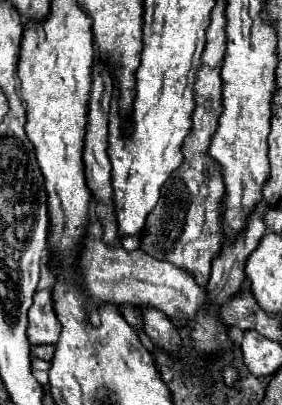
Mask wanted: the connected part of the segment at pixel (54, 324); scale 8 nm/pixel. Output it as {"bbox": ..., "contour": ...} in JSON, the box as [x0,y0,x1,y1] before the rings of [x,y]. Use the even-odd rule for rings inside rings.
{"bbox":[28,288,60,344],"contour":[[[52,288],[36,290],[34,302],[28,310],[28,340],[30,344],[56,344],[60,336],[60,322],[54,314]]]}

